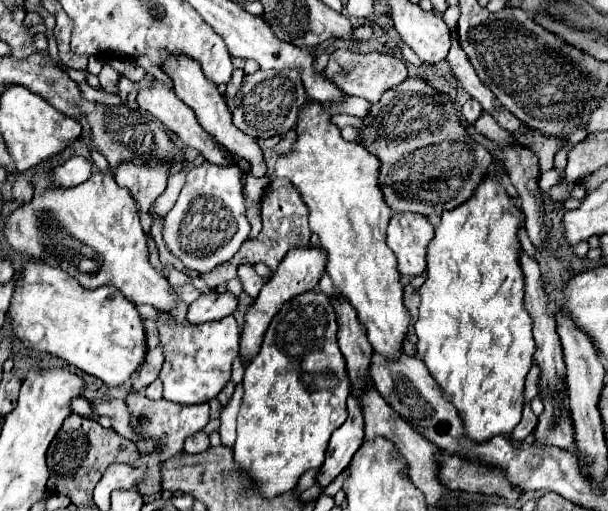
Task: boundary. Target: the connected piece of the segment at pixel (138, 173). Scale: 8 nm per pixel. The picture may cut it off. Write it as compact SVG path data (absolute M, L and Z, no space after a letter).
M163 162L157 164L121 164L115 170L115 180L133 196L139 212L147 212L155 198L163 194L169 178L169 168Z

